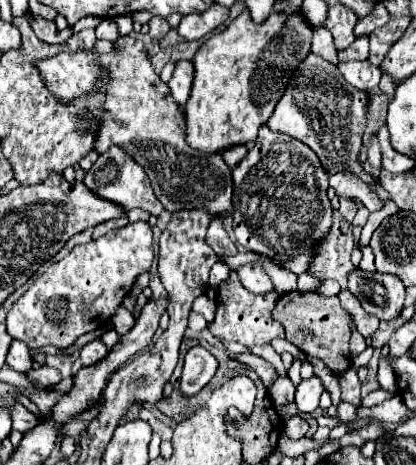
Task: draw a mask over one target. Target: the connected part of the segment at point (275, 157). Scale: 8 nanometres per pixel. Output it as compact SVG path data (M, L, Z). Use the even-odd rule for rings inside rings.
M263 125L253 149L233 169L233 231L237 241L295 275L305 273L317 243L331 227L333 209L327 199L327 179L317 155L305 143Z

